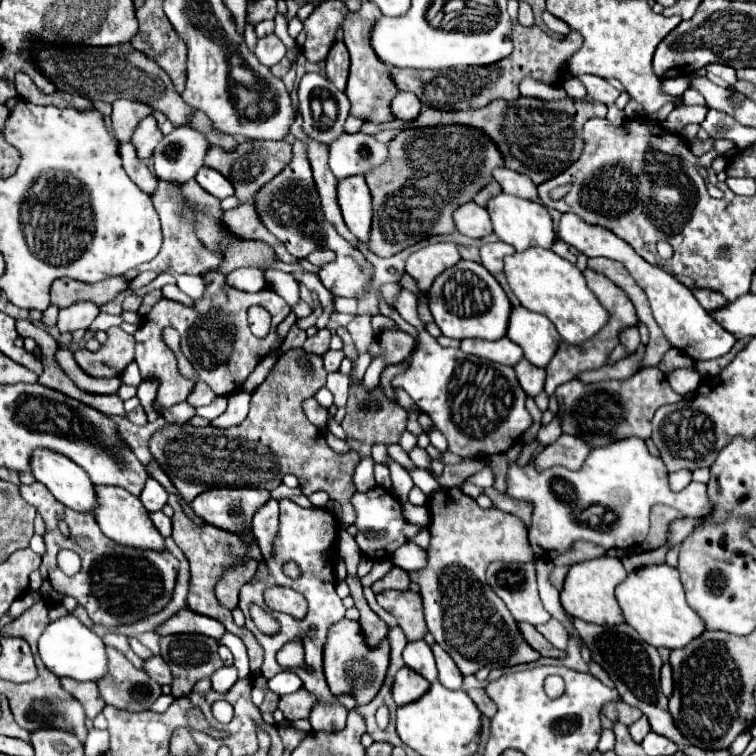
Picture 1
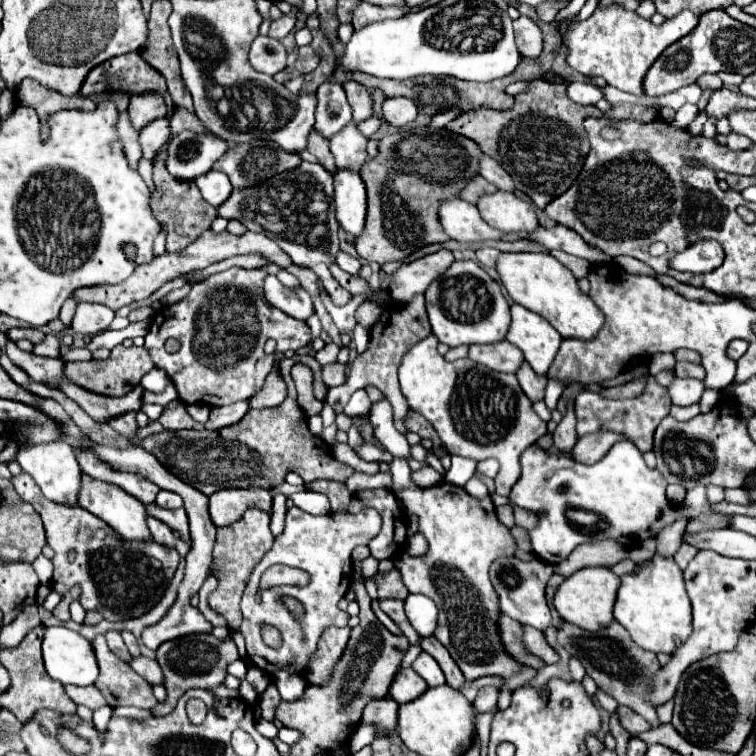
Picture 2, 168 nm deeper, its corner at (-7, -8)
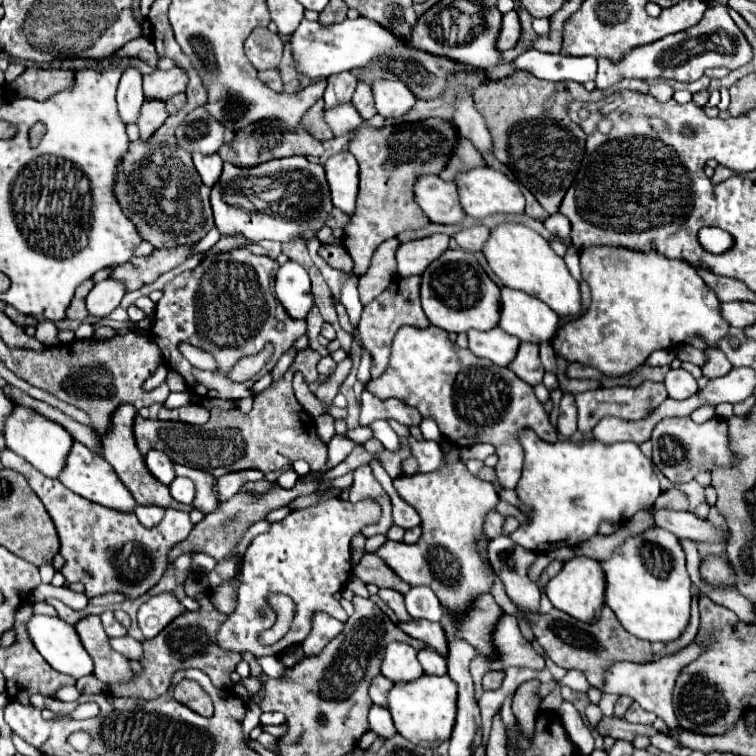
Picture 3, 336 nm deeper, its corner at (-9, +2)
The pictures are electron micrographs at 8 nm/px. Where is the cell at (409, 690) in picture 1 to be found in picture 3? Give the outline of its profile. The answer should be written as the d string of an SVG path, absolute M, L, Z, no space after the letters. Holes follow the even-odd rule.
M390 643L382 661L382 675L392 683L410 683L424 675L416 651L406 643Z

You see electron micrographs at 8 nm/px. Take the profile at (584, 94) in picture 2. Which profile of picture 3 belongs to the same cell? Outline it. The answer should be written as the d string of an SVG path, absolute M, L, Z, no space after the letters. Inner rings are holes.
M714 5L708 7L702 21L698 25L674 33L670 37L664 37L662 41L654 41L650 45L642 45L638 49L628 51L622 61L616 65L608 59L598 59L598 77L596 77L596 89L608 89L622 79L674 79L674 81L696 81L702 77L706 69L712 67L728 67L738 69L746 63L750 63L754 57L752 47L744 33L738 29L738 25L728 15L726 5Z

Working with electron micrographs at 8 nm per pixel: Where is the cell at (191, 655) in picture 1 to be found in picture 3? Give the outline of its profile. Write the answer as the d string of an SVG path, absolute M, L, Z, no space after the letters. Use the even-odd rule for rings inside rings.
M204 593L202 597L202 611L188 611L180 617L176 617L166 629L162 629L154 639L144 641L144 657L142 657L142 667L144 673L136 675L134 681L130 683L118 683L109 686L110 693L115 697L138 697L138 699L156 699L162 693L166 693L172 685L172 677L174 673L178 673L178 669L200 669L204 671L212 683L218 689L230 687L232 679L230 673L236 669L236 663L242 659L238 653L226 651L218 645L216 641L216 633L222 625L222 621L226 621L226 615L218 615L210 601L208 601L208 593Z

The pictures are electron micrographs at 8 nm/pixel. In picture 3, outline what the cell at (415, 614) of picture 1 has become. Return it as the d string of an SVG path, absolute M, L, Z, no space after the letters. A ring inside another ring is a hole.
M380 589L380 599L396 613L396 617L400 619L400 621L410 621L412 617L408 615L408 611L406 611L406 607L404 607L404 595L402 593L398 593L398 591L394 591L394 589Z

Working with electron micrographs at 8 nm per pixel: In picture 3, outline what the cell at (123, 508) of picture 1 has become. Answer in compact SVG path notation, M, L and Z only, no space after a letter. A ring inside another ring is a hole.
M74 443L74 447L70 449L70 455L66 459L66 467L60 473L58 481L62 485L66 485L68 489L72 489L74 493L82 495L84 499L90 499L90 501L100 503L104 507L110 507L116 511L126 511L126 513L134 511L136 501L134 501L132 493L126 489L126 485L122 485L122 481L118 481L118 475L114 473L114 469L110 469L110 463L102 455L96 455L94 451L84 447L82 443Z

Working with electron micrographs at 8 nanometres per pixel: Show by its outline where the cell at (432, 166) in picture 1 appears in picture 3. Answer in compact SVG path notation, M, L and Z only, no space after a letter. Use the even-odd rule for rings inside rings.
M430 117L416 123L398 123L386 125L382 129L374 129L370 125L362 125L356 129L356 137L350 143L350 153L356 157L360 165L360 191L358 191L358 205L354 215L350 217L350 225L344 229L344 247L354 259L354 273L366 273L370 265L370 257L374 249L392 237L398 237L404 231L416 231L430 223L430 219L422 213L420 205L414 201L414 181L420 175L440 175L446 169L454 149L458 147L458 129L452 121Z

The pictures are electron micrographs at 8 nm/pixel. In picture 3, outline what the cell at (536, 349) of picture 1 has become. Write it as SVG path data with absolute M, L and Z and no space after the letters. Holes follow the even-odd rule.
M502 287L502 309L500 309L500 327L526 343L550 343L560 317L544 305L540 299L524 291L514 291Z

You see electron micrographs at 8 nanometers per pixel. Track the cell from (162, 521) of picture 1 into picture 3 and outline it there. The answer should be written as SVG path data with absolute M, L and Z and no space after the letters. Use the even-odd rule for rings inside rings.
M136 505L134 515L138 517L138 521L144 527L154 527L154 525L158 525L162 521L164 509L162 507L142 507L142 505Z

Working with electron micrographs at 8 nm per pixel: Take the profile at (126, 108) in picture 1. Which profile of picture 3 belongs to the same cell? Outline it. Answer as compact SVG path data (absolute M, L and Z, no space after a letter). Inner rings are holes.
M172 67L170 71L156 69L150 75L144 75L144 97L168 101L172 95L182 93L186 83L186 73L178 67Z

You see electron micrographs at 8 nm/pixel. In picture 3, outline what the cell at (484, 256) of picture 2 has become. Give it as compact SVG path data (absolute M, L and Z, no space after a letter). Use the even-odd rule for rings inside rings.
M476 225L476 227L462 229L454 239L466 251L482 251L482 245L488 241L488 237L490 237L490 229Z

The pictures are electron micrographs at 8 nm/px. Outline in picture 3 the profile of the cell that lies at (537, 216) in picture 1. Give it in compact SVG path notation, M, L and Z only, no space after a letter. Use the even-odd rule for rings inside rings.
M480 167L480 169L470 169L466 173L460 173L456 177L456 185L460 191L462 209L474 219L484 219L494 213L524 213L526 199L520 187L514 181L510 181L504 173L494 171L492 167Z

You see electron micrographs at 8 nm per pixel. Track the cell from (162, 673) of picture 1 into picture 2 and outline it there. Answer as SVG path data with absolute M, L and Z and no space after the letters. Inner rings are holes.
M144 655L140 657L132 657L130 663L128 663L140 677L144 677L148 683L152 685L160 685L162 683L162 675L160 675L160 665L154 661L154 659L148 659Z

